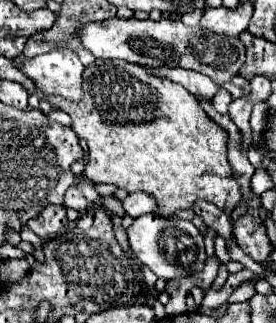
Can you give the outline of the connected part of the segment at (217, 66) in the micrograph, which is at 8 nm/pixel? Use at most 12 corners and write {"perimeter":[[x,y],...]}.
{"perimeter":[[106,19],[76,27],[98,59],[166,65],[228,83],[238,37],[182,21]]}

